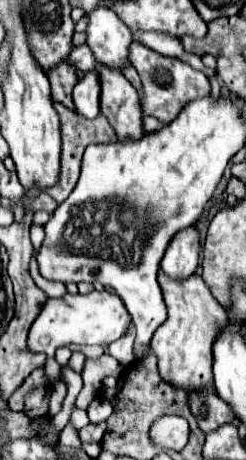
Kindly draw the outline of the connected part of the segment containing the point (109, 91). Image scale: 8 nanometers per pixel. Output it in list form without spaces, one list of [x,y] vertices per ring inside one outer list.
[[[97,65],[97,73],[101,83],[101,113],[109,119],[121,141],[125,135],[139,139],[143,135],[143,113],[137,91],[117,69]]]

